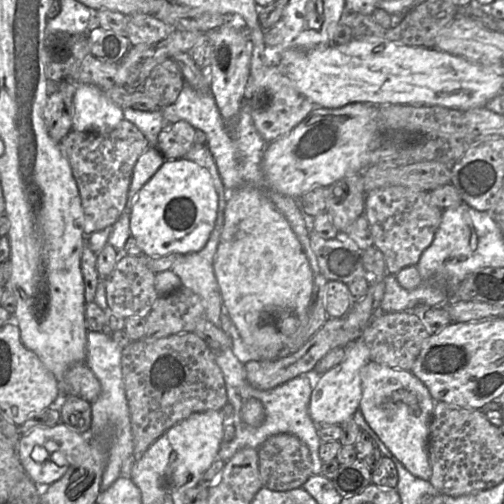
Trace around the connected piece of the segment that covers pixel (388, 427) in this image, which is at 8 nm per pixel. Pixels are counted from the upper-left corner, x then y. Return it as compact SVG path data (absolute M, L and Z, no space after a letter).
M369 362L361 369L362 397L359 409L379 438L415 477L429 481L429 428L435 401L428 388L410 370Z

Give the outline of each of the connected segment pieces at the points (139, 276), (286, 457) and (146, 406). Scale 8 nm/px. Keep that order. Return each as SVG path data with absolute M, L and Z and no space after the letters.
M139 255L119 258L111 275L104 280L108 308L123 318L146 318L159 297L154 287L155 275Z
M289 433L269 437L258 449L263 486L273 491L303 487L312 476L312 458L307 445Z
M194 332L172 334L153 342L131 341L122 350L121 365L137 460L173 425L194 413L222 410L228 403L214 353Z

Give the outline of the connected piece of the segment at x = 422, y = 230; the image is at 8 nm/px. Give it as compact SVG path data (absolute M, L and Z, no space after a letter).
M402 186L383 187L366 193L364 215L372 230L374 246L383 253L390 274L415 266L434 239L443 210L429 203L427 193Z

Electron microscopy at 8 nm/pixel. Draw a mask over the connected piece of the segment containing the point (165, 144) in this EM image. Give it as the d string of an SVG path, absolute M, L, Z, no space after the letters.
M180 120L169 131L159 133L156 148L165 160L183 158L194 145L195 131L188 122Z

